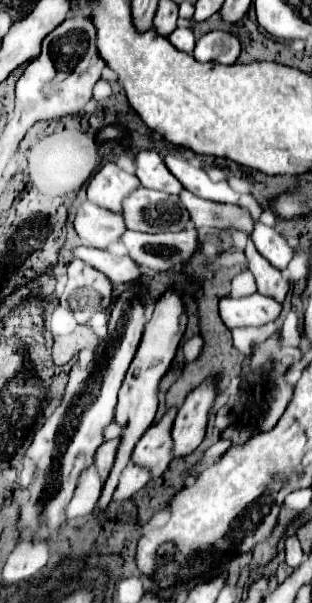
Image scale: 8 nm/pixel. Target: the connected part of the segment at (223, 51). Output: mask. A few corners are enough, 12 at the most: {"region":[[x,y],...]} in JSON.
{"region":[[208,32],[196,40],[200,62],[234,64],[240,42],[228,32]]}

